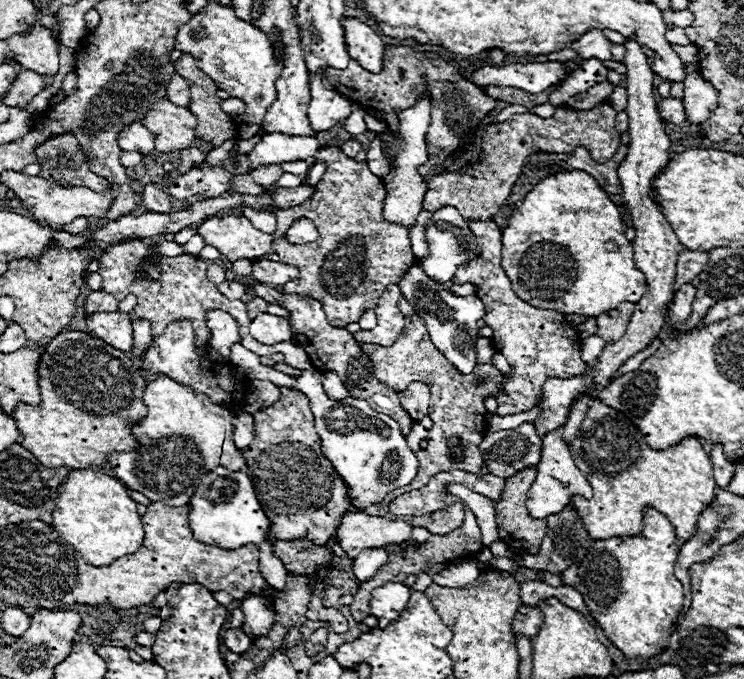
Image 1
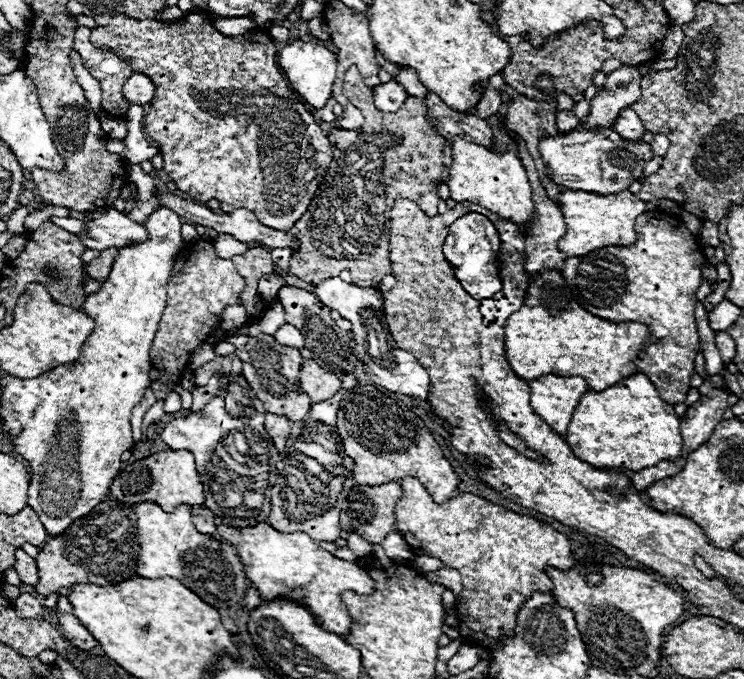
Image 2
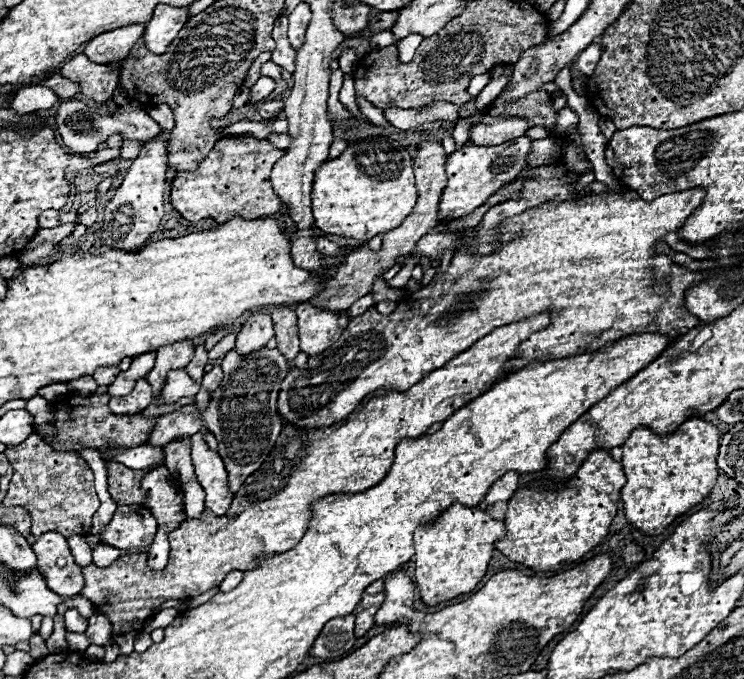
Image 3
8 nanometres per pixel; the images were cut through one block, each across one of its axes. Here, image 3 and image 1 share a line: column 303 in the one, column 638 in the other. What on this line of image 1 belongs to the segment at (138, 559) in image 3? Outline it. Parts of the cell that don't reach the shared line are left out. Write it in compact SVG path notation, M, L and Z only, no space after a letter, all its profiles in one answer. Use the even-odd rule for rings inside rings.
M600 400L592 402L588 408L588 414L576 434L576 438L570 444L570 454L574 458L574 464L580 468L580 472L588 478L594 494L592 498L574 496L572 506L580 514L580 520L584 524L584 530L588 530L592 540L602 538L620 538L620 536L640 536L642 534L642 520L644 520L644 508L654 508L668 516L668 520L674 526L676 538L680 544L686 542L696 532L696 520L702 514L702 510L708 508L708 504L716 498L716 482L712 478L712 462L708 452L700 446L700 442L694 436L684 438L680 444L668 448L668 450L654 450L650 448L642 438L638 428L626 418L622 412L602 404Z

